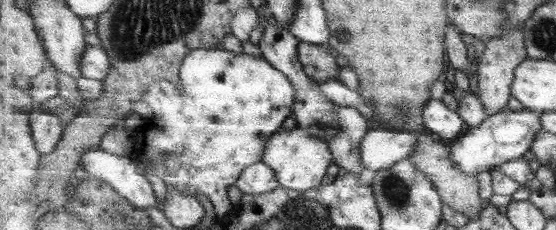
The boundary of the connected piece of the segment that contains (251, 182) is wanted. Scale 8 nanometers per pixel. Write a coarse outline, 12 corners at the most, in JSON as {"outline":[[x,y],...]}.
{"outline":[[264,161],[244,170],[235,186],[248,194],[272,192],[281,185]]}

